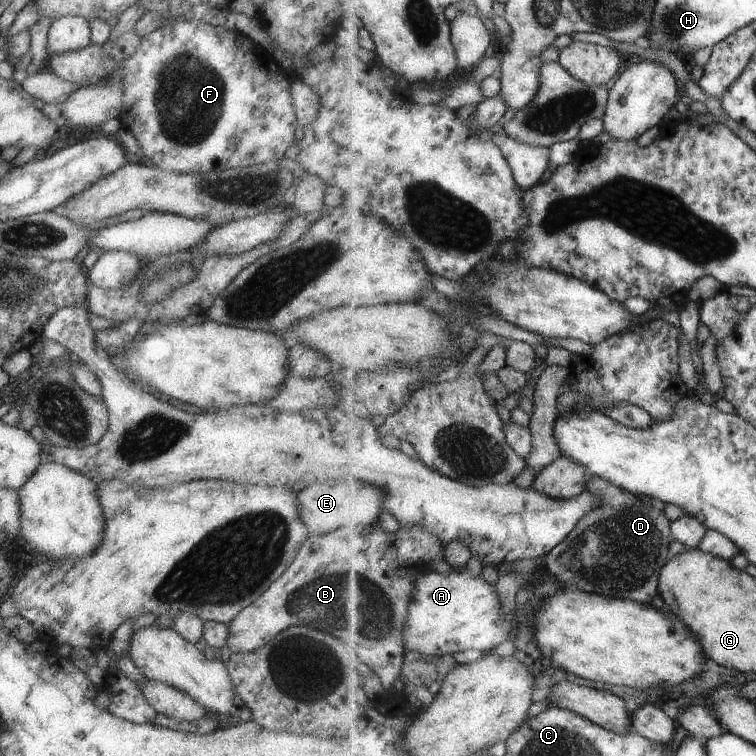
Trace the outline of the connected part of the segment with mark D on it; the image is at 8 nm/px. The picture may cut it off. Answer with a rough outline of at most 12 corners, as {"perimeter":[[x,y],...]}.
{"perimeter":[[590,475],[602,502],[547,554],[563,587],[650,604],[671,520]]}

